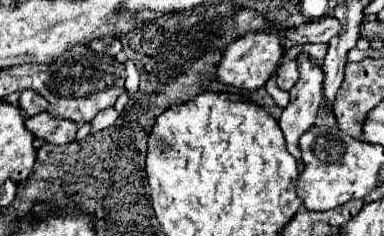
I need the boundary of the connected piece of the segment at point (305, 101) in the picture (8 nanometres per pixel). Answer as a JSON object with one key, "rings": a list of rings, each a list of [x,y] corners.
{"rings":[[[301,53],[295,61],[299,65],[299,81],[289,91],[291,101],[283,109],[279,125],[287,141],[287,151],[301,165],[299,137],[313,125],[323,101],[323,71],[307,53]]]}

